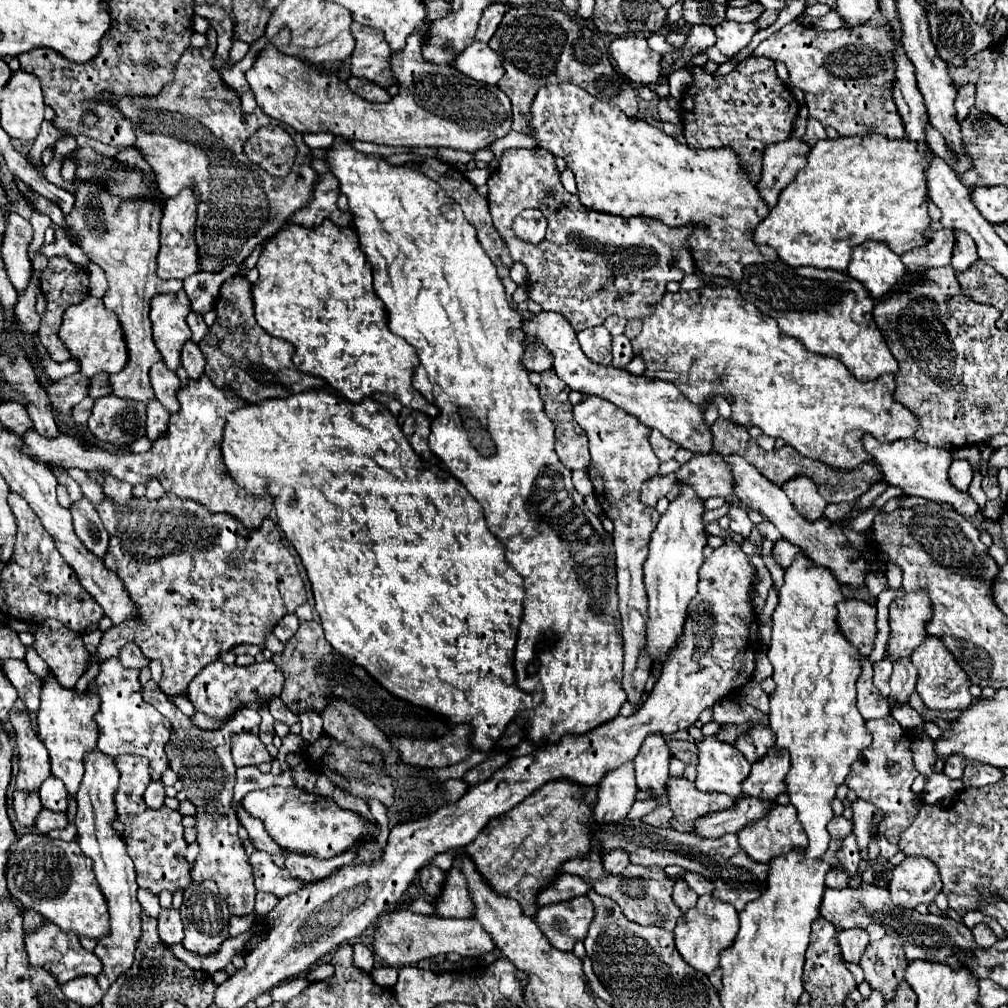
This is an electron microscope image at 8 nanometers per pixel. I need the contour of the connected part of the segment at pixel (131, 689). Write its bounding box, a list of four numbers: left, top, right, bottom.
[89,659,171,779]

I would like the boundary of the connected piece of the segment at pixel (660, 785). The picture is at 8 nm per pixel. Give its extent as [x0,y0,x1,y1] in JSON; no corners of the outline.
[635,735,671,797]

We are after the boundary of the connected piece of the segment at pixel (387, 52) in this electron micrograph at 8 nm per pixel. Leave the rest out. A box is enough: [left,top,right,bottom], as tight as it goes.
[351,23,397,89]

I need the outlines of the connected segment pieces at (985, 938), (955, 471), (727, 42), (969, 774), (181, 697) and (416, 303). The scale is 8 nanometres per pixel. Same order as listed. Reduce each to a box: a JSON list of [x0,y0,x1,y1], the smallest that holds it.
[[973,923,999,947],[949,459,973,491],[715,21,759,57],[963,763,1003,787],[171,693,195,717],[325,135,627,743]]

